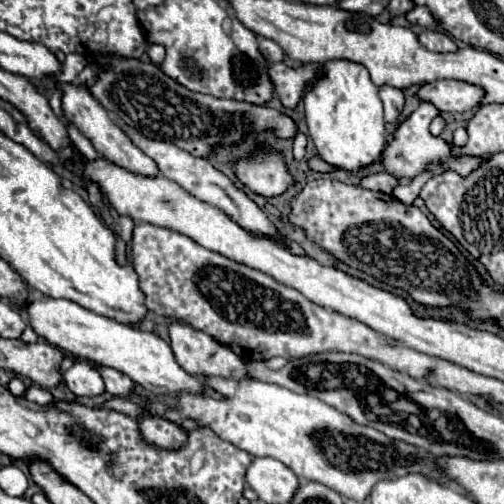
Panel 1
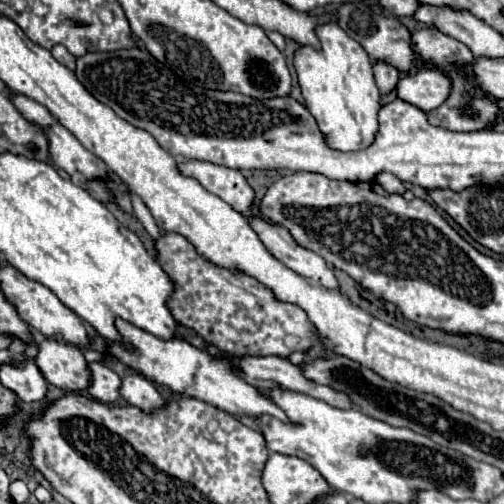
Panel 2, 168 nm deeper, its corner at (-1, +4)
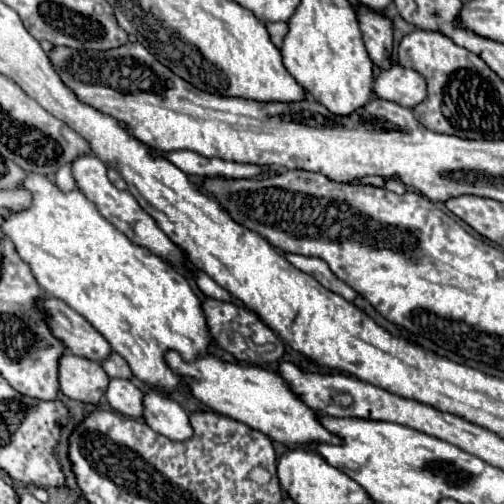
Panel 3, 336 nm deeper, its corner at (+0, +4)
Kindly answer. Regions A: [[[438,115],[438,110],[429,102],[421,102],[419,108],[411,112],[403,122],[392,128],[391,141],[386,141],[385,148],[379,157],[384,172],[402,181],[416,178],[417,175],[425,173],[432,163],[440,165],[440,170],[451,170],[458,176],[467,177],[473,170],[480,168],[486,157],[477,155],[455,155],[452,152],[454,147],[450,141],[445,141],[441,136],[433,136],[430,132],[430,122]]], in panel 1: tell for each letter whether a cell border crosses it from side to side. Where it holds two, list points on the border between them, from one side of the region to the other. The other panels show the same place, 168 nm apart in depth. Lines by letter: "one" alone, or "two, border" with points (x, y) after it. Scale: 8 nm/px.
A: one

